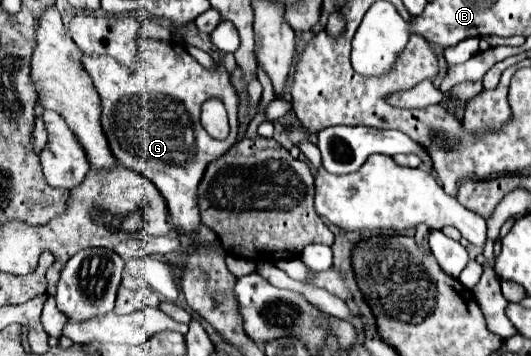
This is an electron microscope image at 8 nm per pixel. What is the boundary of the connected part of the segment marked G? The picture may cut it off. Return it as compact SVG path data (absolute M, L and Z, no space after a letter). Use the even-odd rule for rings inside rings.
M139 39L139 63L135 71L117 65L111 57L85 57L83 67L93 77L101 97L101 125L107 135L113 155L149 181L155 183L165 197L171 223L177 233L193 233L199 219L197 185L207 165L225 155L237 141L239 129L239 97L231 85L223 65L217 69L201 67L183 45ZM209 99L219 99L227 113L231 133L227 139L213 139L201 125L201 105Z

